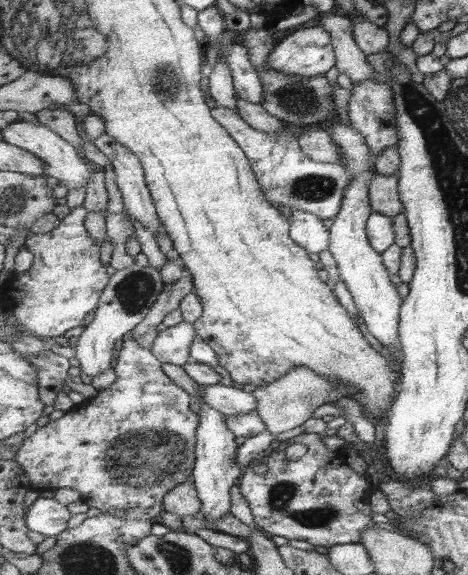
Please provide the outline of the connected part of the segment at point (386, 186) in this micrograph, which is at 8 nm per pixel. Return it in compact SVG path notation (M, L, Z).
M377 174L373 178L370 184L370 200L375 212L392 218L404 211L399 180L397 174Z

